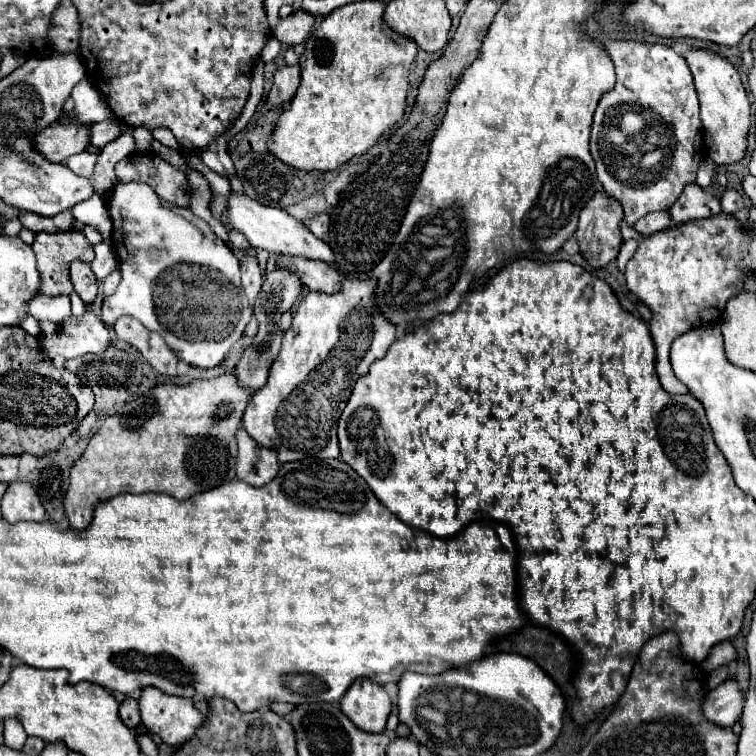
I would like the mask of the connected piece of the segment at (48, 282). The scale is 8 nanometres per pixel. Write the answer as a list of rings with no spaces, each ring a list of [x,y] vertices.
[[[67,231],[67,233],[37,233],[33,251],[37,255],[37,269],[41,275],[41,293],[45,295],[69,295],[73,291],[73,285],[69,281],[69,265],[75,259],[81,259],[85,263],[93,261],[93,245],[85,239],[81,231]]]

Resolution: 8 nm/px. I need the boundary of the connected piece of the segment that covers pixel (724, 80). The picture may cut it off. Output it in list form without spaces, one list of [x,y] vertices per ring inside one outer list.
[[[689,49],[685,61],[693,73],[695,89],[701,101],[701,121],[707,135],[711,135],[709,157],[715,163],[737,163],[745,155],[747,131],[751,125],[751,111],[747,91],[737,69],[721,55],[707,49]]]

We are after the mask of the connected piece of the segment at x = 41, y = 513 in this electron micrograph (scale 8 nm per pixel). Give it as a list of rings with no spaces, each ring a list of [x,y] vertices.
[[[25,481],[9,485],[1,499],[1,513],[7,523],[17,521],[45,521],[45,507],[35,489]]]

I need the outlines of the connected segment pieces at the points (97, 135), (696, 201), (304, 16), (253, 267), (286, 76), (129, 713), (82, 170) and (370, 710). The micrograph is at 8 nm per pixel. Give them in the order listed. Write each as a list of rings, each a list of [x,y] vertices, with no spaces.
[[[97,123],[91,127],[91,145],[95,147],[105,147],[109,141],[113,141],[119,135],[119,123]]]
[[[691,183],[683,189],[681,197],[673,203],[669,213],[675,223],[685,223],[685,221],[693,221],[693,219],[719,215],[721,205],[713,195],[709,195],[697,183]]]
[[[297,9],[289,17],[279,21],[279,25],[273,31],[273,37],[279,39],[285,45],[297,45],[297,43],[301,43],[303,39],[309,37],[313,23],[315,23],[313,15]]]
[[[255,257],[241,259],[241,283],[243,283],[245,295],[249,299],[249,305],[253,307],[253,303],[261,291],[261,285],[263,285],[263,277],[261,277],[261,271],[257,267]]]
[[[281,67],[277,73],[275,73],[275,83],[273,83],[273,89],[267,97],[267,105],[271,107],[277,107],[277,105],[287,105],[295,91],[299,87],[299,67]]]
[[[127,697],[121,705],[119,705],[119,717],[123,719],[123,723],[129,727],[129,729],[135,729],[139,723],[141,723],[141,717],[139,717],[139,703],[131,697]]]
[[[79,153],[79,155],[73,155],[67,159],[67,167],[77,173],[79,177],[85,177],[89,179],[93,175],[93,169],[95,169],[95,163],[97,163],[97,157],[99,153]]]
[[[357,679],[339,703],[341,711],[363,731],[383,733],[391,713],[391,701],[383,687],[367,679]]]

